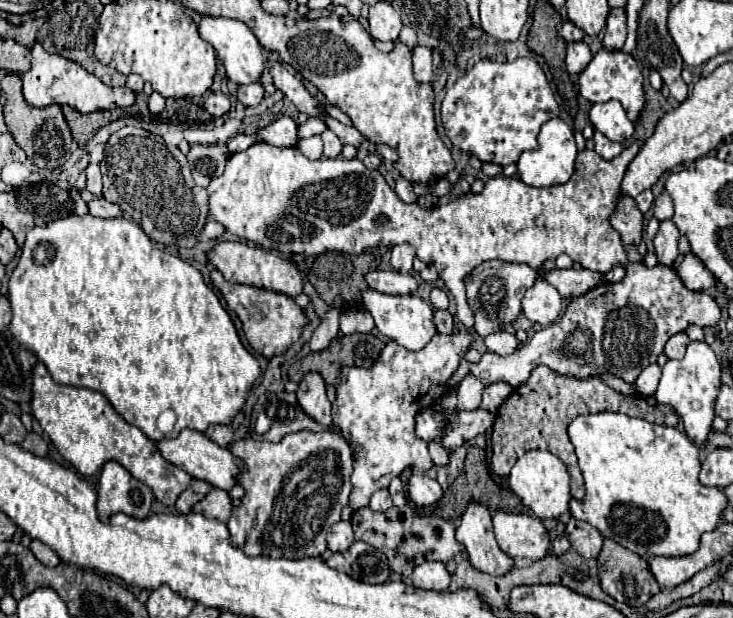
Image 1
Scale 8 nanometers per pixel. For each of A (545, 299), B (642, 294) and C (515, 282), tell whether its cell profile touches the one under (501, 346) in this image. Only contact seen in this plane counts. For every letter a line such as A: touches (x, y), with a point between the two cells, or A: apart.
A: apart
B: touches (503, 355)
C: touches (492, 333)

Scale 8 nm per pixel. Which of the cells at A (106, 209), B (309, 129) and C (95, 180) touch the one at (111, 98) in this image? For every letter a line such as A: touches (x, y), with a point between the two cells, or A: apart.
A: apart
B: apart
C: apart

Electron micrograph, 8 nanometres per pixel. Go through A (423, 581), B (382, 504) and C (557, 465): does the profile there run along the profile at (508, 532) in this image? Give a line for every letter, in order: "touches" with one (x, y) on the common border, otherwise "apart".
A: apart
B: apart
C: touches (534, 515)

